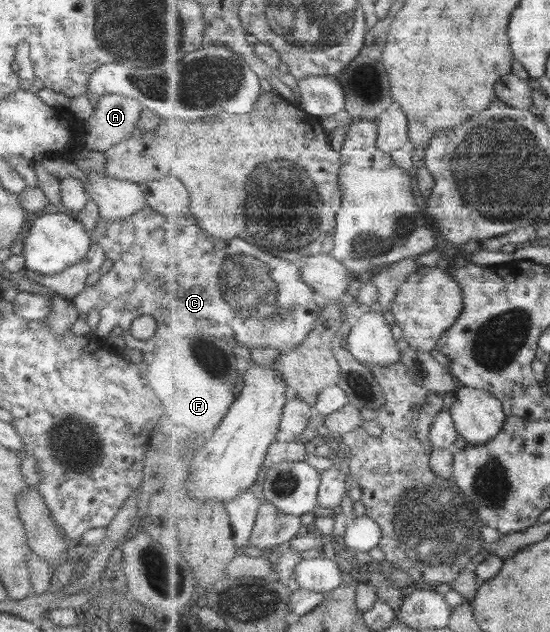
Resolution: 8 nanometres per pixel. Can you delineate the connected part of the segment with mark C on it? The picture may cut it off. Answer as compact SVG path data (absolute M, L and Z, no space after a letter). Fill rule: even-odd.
M148 206L141 208L139 211L140 212L136 212L136 214L132 214L132 216L128 216L128 218L124 220L110 221L100 217L95 223L96 226L94 226L92 234L89 235L91 244L99 246L103 250L105 258L113 262L111 269L105 274L106 284L104 284L104 278L101 278L102 284L96 282L90 286L84 287L76 296L70 299L79 313L83 312L87 314L87 312L92 309L99 312L100 319L92 336L109 341L112 337L112 328L114 328L114 326L120 326L126 351L136 358L148 358L158 347L163 345L164 341L169 341L170 339L178 340L181 336L188 338L204 334L225 340L230 346L244 345L249 350L255 348L271 348L282 353L302 344L304 339L308 336L308 332L312 332L312 328L314 328L314 324L316 324L316 318L318 318L318 312L320 312L322 305L325 303L318 298L313 288L301 279L299 266L294 261L274 256L273 253L260 248L258 245L246 242L246 240L240 240L240 238L222 240L212 236L200 227L197 227L193 216L190 218L164 218ZM140 315L150 315L157 324L155 333L149 340L141 341L135 339L129 332L131 322Z

